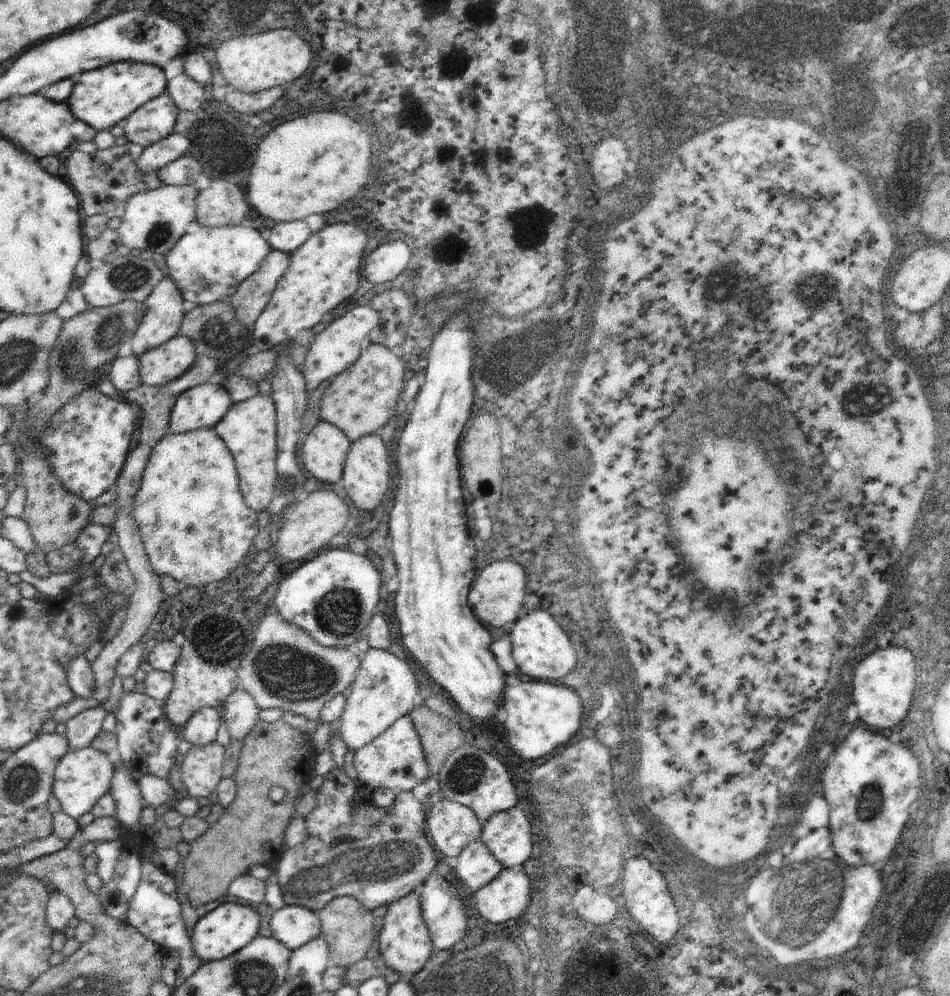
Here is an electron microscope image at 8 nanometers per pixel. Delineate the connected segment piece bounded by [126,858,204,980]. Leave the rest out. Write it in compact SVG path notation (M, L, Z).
M142 858L141 877L131 898L126 921L145 937L160 944L166 951L179 950L181 963L177 974L188 980L204 962L194 954L191 937L187 935L180 910L182 908L177 898L177 888L172 873L158 869L151 861Z

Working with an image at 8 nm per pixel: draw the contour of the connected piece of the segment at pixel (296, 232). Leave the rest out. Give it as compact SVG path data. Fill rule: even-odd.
M280 221L267 231L265 237L272 249L287 253L293 253L299 246L313 235L307 222Z

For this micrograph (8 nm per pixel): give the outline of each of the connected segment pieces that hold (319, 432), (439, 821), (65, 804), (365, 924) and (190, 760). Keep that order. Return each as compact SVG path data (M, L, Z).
M321 420L303 442L303 469L324 483L338 484L350 447L350 440L340 428Z
M444 797L434 804L425 822L425 830L432 838L436 852L448 862L480 838L482 829L471 808Z
M92 746L75 751L69 750L55 768L52 795L58 799L63 813L78 820L80 816L90 812L94 804L109 792L114 771L114 765L108 759L108 755Z
M336 897L332 899L320 912L321 935L329 944L330 963L333 966L349 967L366 958L366 952L372 946L375 929L372 924L372 911L366 910L354 897Z
M214 740L199 747L191 745L180 774L187 797L208 798L223 779L225 746Z

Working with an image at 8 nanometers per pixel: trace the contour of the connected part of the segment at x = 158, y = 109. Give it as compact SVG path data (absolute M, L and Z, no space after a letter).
M168 91L138 107L121 123L130 143L149 147L173 133L179 110Z

